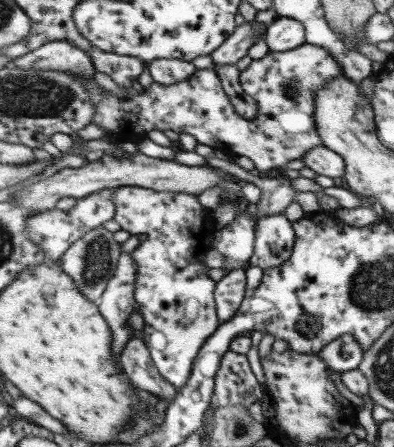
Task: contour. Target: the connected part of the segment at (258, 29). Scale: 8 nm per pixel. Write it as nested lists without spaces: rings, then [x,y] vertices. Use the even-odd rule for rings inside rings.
[[[247,21],[240,25],[238,30],[212,54],[213,66],[223,64],[236,64],[250,54],[250,50],[267,38],[270,25],[260,21]]]

